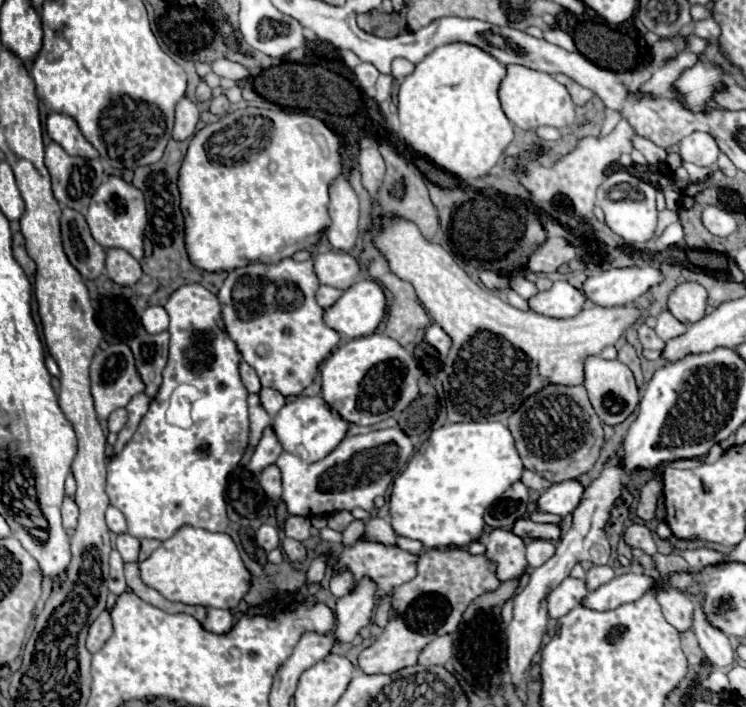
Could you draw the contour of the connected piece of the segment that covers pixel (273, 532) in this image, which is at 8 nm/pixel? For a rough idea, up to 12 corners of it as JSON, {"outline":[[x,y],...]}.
{"outline":[[260,526],[256,542],[266,550],[280,546],[274,526]]}

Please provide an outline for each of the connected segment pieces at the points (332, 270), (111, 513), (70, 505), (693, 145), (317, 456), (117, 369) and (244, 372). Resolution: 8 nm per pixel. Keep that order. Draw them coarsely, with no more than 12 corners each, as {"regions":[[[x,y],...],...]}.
{"regions":[[[348,252],[314,256],[320,284],[346,290],[360,266]],[[114,506],[106,510],[106,524],[112,532],[126,532],[126,518]],[[64,498],[62,522],[66,532],[74,532],[78,506],[74,498]],[[694,132],[682,138],[684,162],[714,166],[720,150],[712,136]],[[296,396],[272,418],[286,452],[326,458],[350,422],[322,396]],[[122,342],[94,354],[98,418],[124,408],[146,384]],[[240,362],[240,378],[248,392],[260,390],[254,368]]]}

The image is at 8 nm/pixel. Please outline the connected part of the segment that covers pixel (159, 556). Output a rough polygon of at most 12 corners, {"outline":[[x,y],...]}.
{"outline":[[192,526],[140,562],[168,600],[236,608],[252,574],[228,534]]}

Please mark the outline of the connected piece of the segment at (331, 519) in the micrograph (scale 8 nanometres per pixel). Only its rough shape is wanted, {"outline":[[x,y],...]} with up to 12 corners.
{"outline":[[349,511],[328,516],[327,525],[343,532],[354,520]]}

